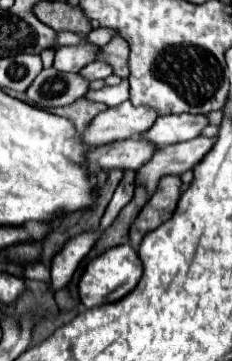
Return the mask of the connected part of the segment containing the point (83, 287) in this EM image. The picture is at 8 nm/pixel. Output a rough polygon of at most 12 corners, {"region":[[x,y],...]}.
{"region":[[128,244],[86,266],[86,308],[118,302],[136,288],[142,262]]}

